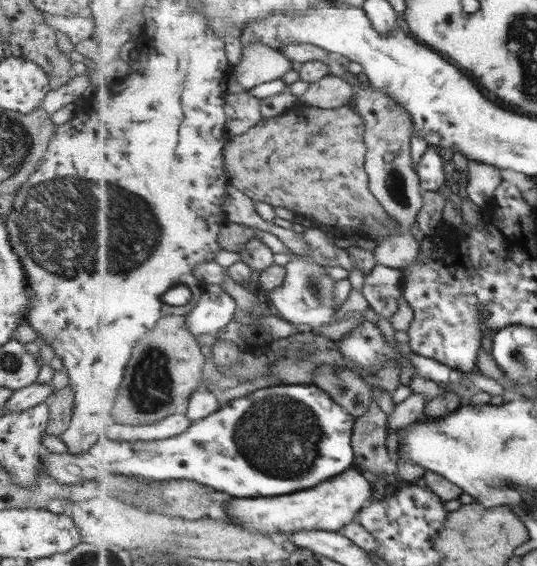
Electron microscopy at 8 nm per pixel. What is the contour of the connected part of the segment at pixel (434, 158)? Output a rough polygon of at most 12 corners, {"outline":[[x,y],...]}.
{"outline":[[427,147],[415,167],[423,192],[446,184],[444,158]]}

